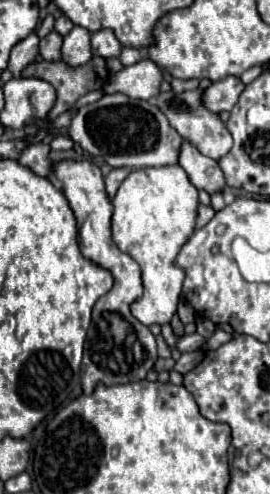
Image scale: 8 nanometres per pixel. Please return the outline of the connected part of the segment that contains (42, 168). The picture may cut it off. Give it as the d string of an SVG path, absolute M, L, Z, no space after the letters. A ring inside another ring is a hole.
M46 142L28 146L28 148L20 154L18 162L22 162L24 166L28 166L30 170L34 170L34 172L40 174L40 176L50 176L50 172L52 172L52 162L48 160L50 151L51 148Z

